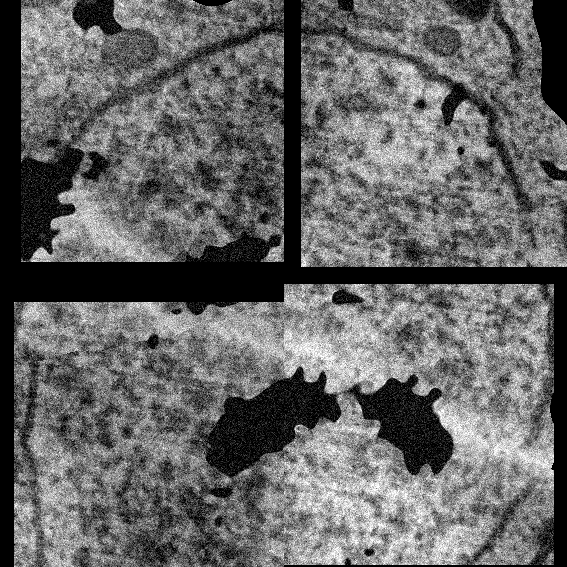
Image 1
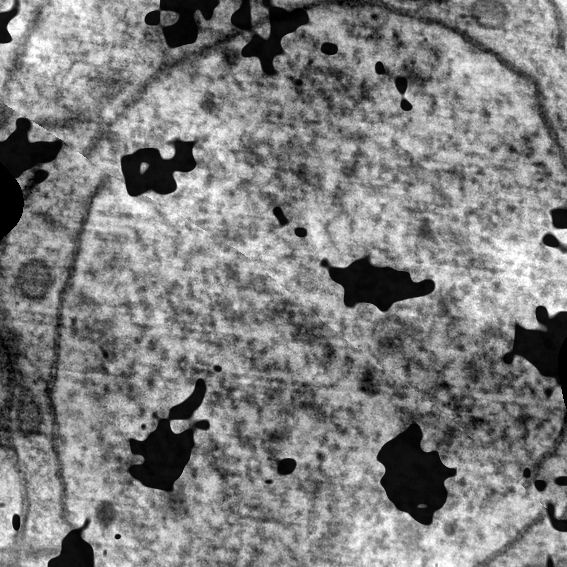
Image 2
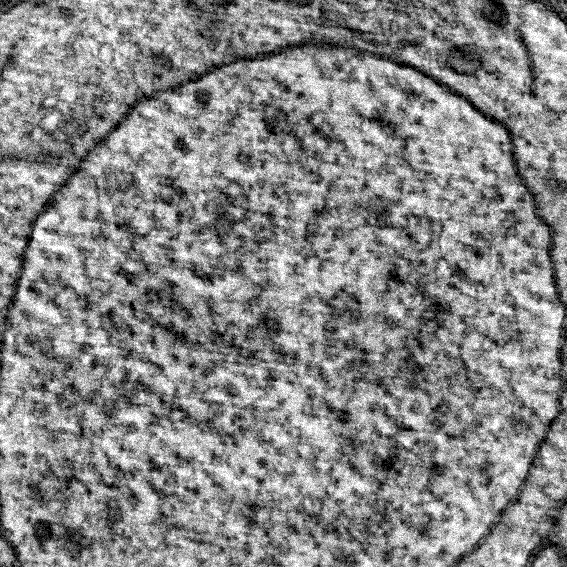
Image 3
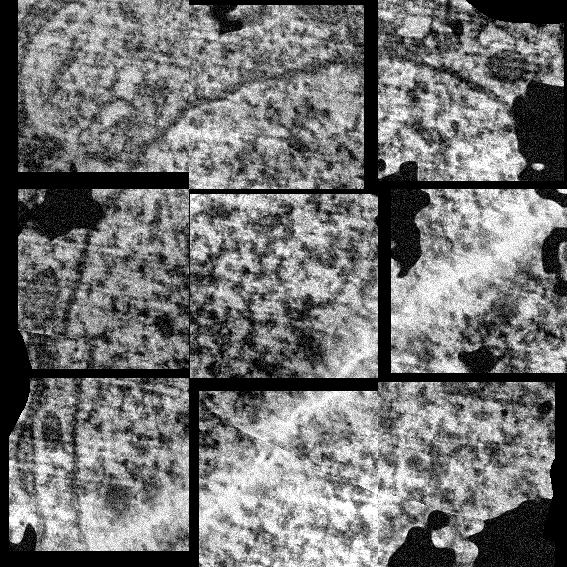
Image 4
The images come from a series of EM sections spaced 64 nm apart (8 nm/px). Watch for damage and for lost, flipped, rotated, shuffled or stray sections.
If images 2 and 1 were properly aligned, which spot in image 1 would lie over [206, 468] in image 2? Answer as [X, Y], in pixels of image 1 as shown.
[183, 515]

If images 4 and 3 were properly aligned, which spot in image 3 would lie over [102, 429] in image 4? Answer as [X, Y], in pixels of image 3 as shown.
[23, 422]

